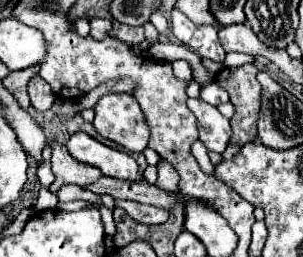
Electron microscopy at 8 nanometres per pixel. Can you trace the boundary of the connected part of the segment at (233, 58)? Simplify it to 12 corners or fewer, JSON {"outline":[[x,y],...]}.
{"outline":[[238,52],[226,53],[223,64],[235,68],[252,62],[254,57]]}

